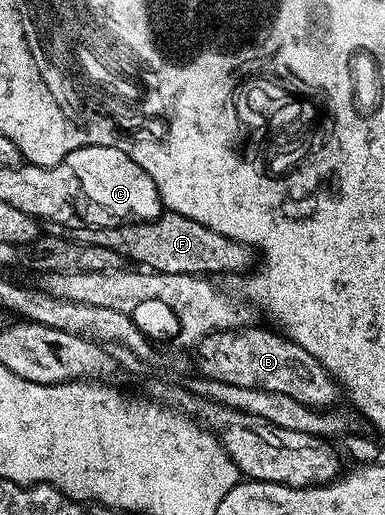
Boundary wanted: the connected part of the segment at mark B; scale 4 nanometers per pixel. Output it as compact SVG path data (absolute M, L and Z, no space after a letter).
M246 326L231 332L212 332L195 345L195 368L207 380L231 382L231 386L258 388L275 394L287 394L308 408L328 409L337 400L339 385L320 362L311 358L303 346L280 331L267 332L258 326Z

